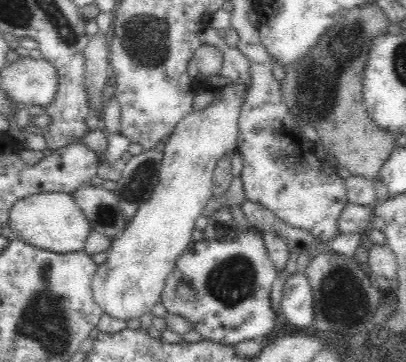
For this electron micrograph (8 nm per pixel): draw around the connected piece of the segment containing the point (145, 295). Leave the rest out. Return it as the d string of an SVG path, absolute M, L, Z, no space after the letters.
M228 84L215 89L216 98L203 110L188 114L169 135L163 150L163 159L159 174L159 184L156 186L148 202L138 206L136 214L127 223L123 234L111 242L105 262L97 265L96 274L92 278L92 294L94 302L106 314L120 320L139 319L143 314L152 312L156 304L161 302L161 294L168 275L175 269L176 261L184 254L192 243L191 234L195 230L196 219L202 216L206 205L211 199L213 172L217 162L228 152L236 150L239 133L239 115L247 86Z

